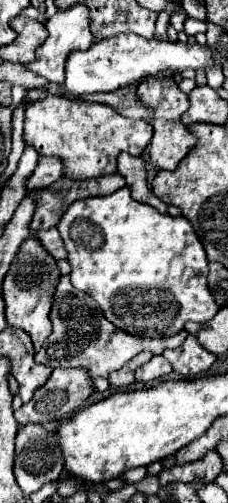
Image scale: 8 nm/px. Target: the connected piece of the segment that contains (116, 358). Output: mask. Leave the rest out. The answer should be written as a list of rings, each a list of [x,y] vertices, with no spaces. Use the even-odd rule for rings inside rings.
[[[63,275],[53,301],[53,333],[45,341],[45,347],[35,355],[35,361],[57,369],[57,367],[83,367],[87,369],[89,377],[107,377],[113,371],[119,371],[129,359],[133,359],[141,351],[151,351],[153,355],[161,355],[165,349],[177,349],[187,339],[187,331],[181,331],[169,339],[145,339],[129,335],[121,329],[117,329],[111,321],[105,319],[101,307],[95,299],[91,299],[87,293],[73,287],[69,275]]]

